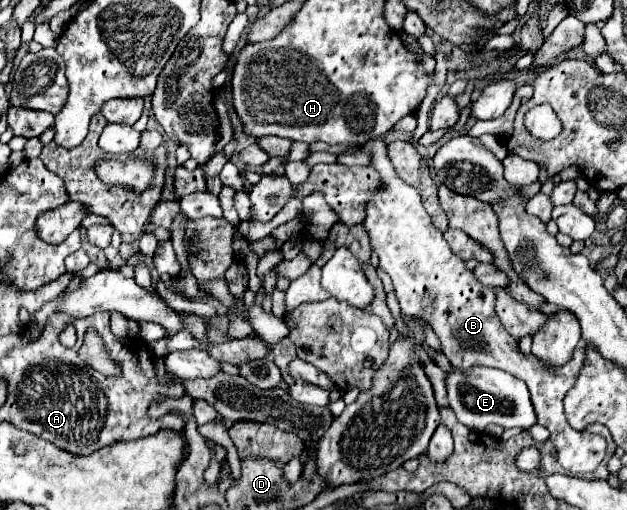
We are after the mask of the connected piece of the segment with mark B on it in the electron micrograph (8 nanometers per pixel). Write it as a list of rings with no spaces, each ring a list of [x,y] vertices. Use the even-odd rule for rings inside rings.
[[[369,140],[361,150],[373,154],[373,168],[377,168],[385,180],[385,188],[377,192],[373,204],[367,208],[363,226],[369,232],[373,252],[381,260],[379,268],[383,268],[393,280],[403,314],[417,316],[417,312],[429,312],[429,324],[439,336],[443,354],[449,358],[453,368],[465,372],[467,368],[481,364],[501,368],[523,380],[531,392],[531,402],[535,406],[539,424],[551,430],[551,442],[557,448],[559,464],[569,472],[595,472],[605,458],[605,438],[587,434],[585,430],[573,430],[563,412],[563,396],[575,386],[579,370],[585,364],[585,348],[577,346],[571,360],[557,368],[549,368],[533,354],[521,354],[519,342],[509,336],[509,332],[505,332],[503,324],[497,320],[493,288],[485,288],[473,276],[473,272],[467,272],[465,262],[451,252],[443,234],[433,226],[431,216],[425,212],[419,192],[415,192],[415,188],[407,186],[397,176],[387,156],[387,144],[383,140]]]

